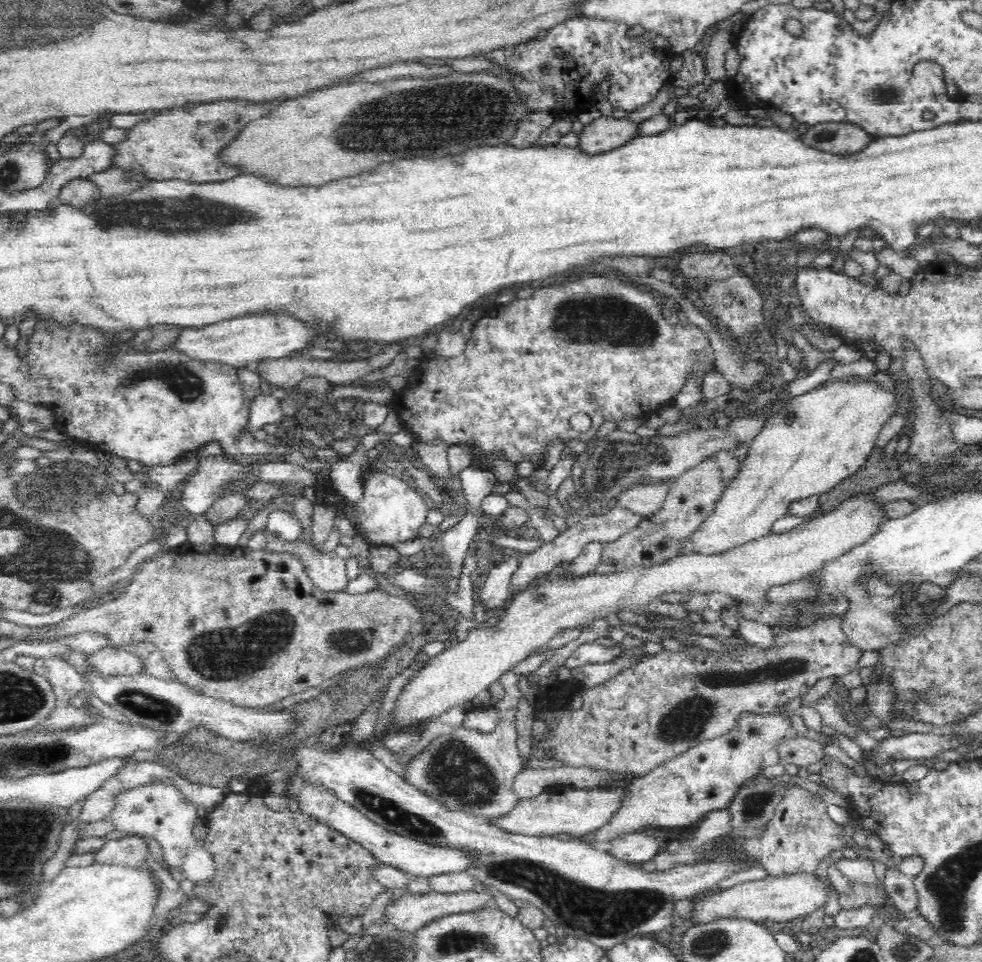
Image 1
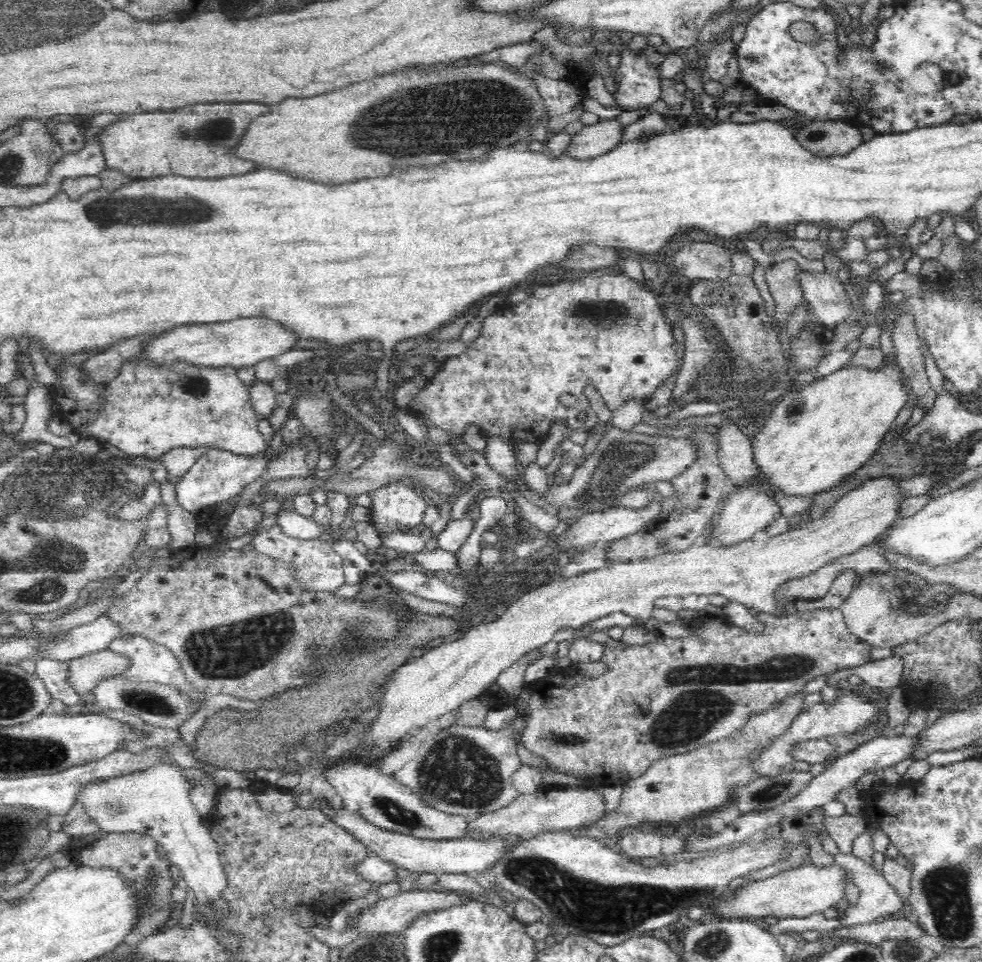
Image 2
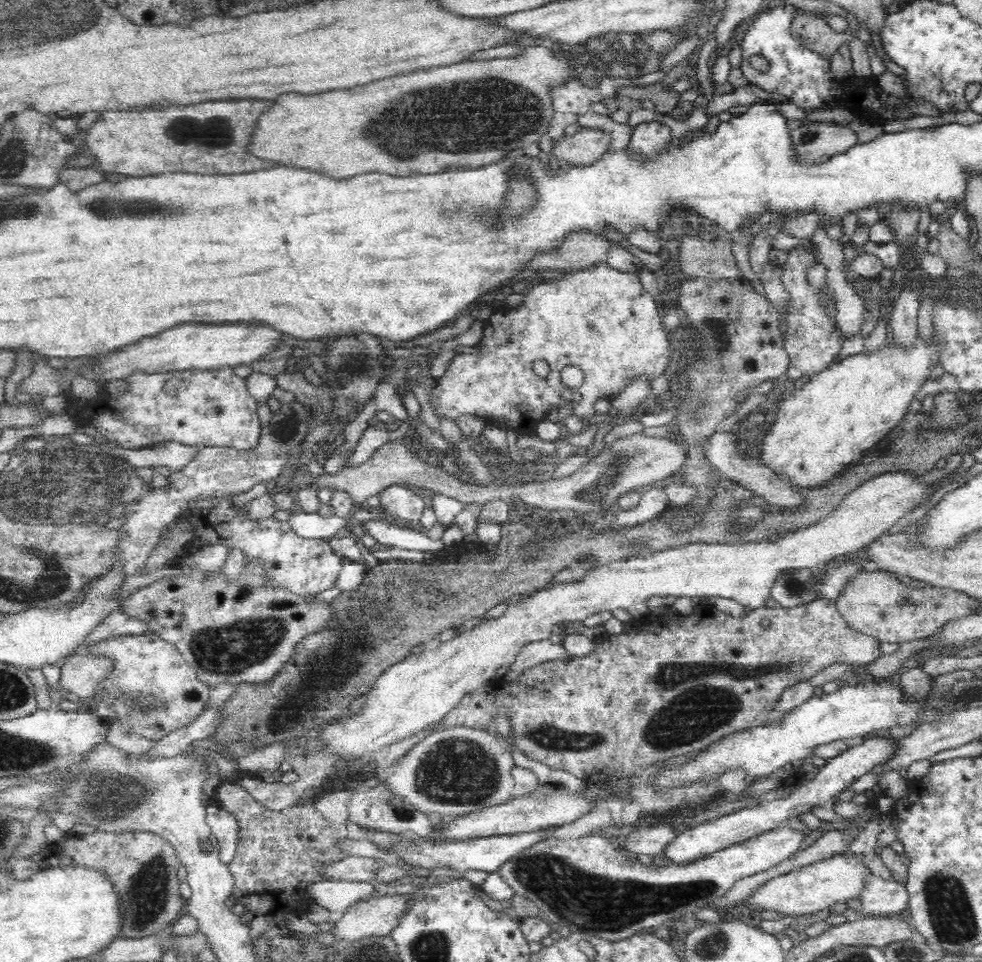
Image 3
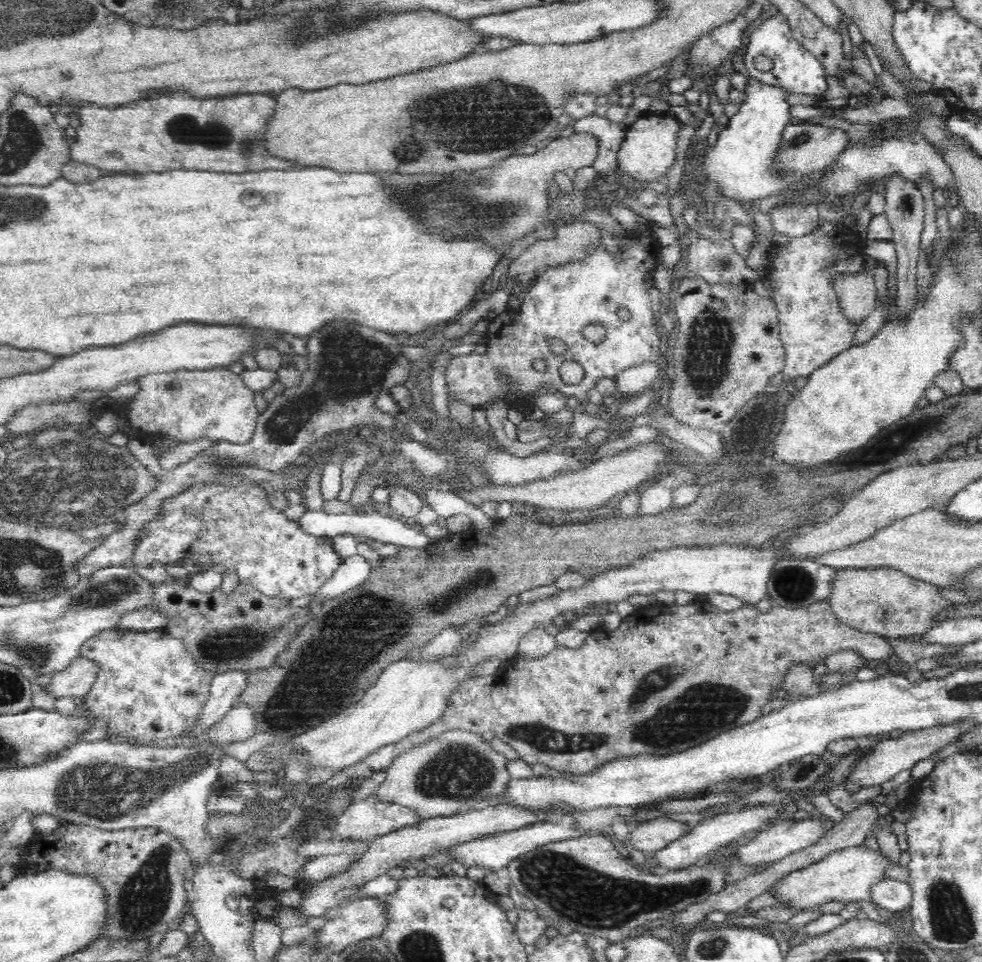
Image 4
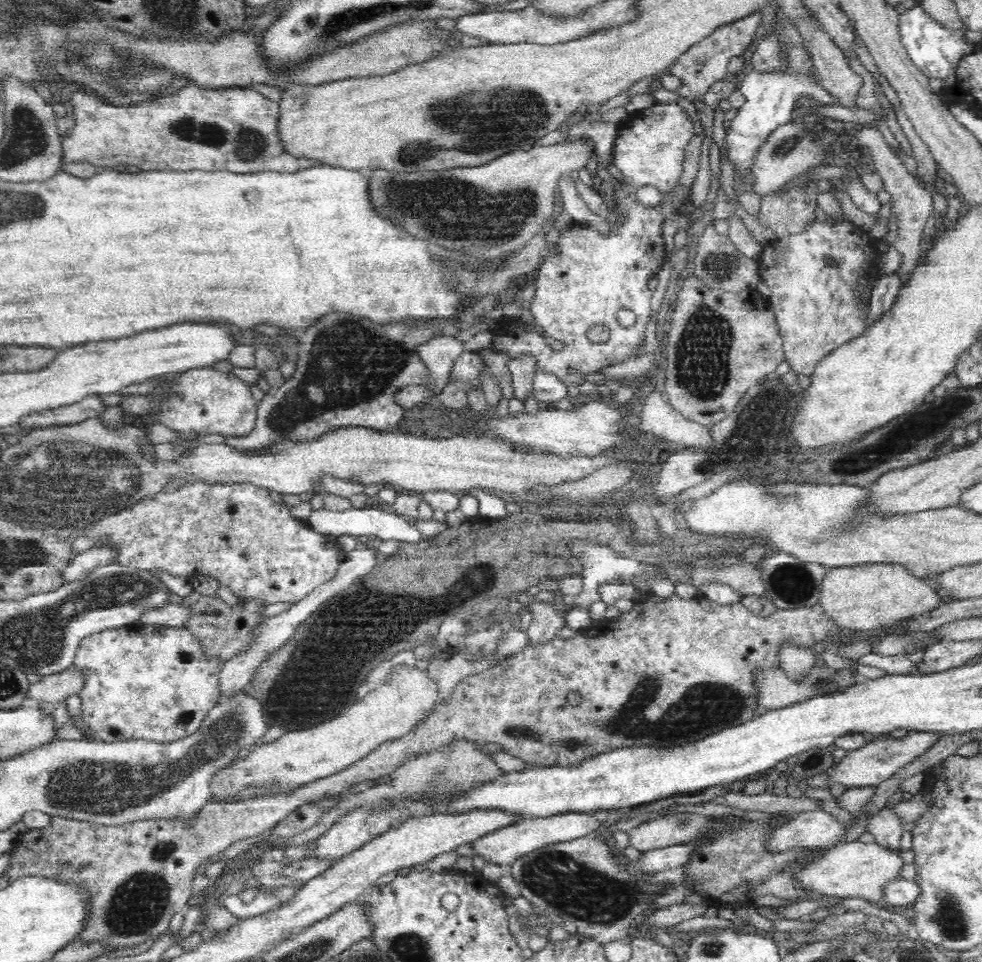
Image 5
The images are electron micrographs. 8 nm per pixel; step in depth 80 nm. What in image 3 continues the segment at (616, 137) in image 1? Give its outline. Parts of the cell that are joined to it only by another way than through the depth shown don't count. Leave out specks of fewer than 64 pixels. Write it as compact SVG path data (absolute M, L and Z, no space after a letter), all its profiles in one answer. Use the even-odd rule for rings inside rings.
M582 128L580 132L562 137L550 149L550 156L556 158L558 164L584 166L602 158L608 152L610 137L599 129Z

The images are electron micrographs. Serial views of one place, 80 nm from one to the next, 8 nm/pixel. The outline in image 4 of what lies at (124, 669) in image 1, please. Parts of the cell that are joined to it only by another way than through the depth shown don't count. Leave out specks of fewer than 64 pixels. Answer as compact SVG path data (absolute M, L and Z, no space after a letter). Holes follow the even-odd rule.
M79 656L64 670L53 673L46 688L34 687L34 692L44 689L55 699L66 696L82 698L91 691L98 671L99 666L93 660Z

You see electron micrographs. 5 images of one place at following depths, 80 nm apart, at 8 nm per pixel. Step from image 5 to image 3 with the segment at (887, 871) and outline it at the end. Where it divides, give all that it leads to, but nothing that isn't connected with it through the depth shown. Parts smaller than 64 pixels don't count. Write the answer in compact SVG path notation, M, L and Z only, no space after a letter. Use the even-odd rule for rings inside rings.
M840 853L828 857L814 864L802 866L798 870L790 870L788 874L778 874L768 882L762 882L750 899L743 899L743 904L748 900L750 906L756 910L770 908L782 912L785 916L805 915L828 908L832 904L846 903L851 899L858 899L865 888L866 880L870 876L870 868L853 853Z

